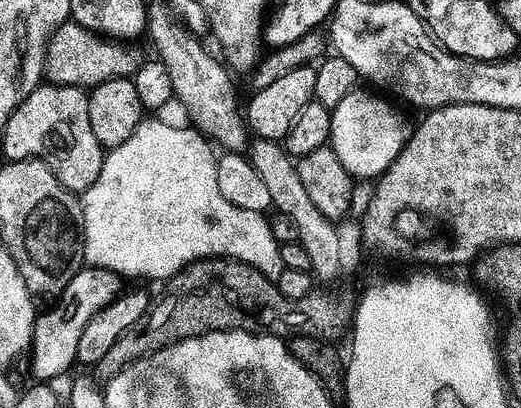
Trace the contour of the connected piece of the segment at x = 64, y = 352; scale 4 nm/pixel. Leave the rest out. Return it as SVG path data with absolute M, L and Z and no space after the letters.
M84 267L83 271L69 282L63 295L58 297L56 308L40 315L35 321L35 341L29 349L30 359L35 359L35 380L39 382L55 382L58 376L66 374L71 363L79 360L81 334L105 306L118 300L124 291L124 277L110 272L108 269Z

